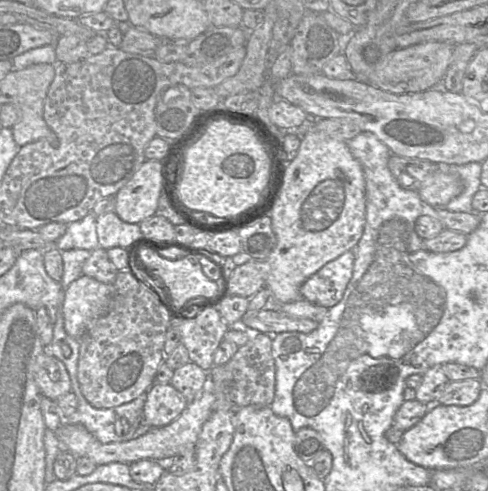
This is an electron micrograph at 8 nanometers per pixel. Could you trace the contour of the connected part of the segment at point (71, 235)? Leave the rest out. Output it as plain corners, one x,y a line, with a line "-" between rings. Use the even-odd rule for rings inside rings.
91,211
80,220
67,224
66,232
55,242
55,246
60,251
85,249
92,252
99,247
96,224
97,216

